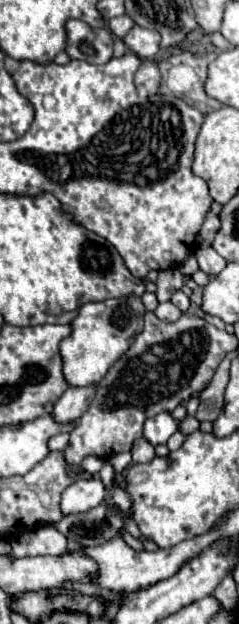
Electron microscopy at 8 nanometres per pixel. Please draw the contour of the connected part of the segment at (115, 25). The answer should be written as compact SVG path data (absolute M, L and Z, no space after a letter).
M117 16L113 20L109 20L109 30L113 36L125 36L125 32L129 32L133 28L133 20L129 20L129 16Z

